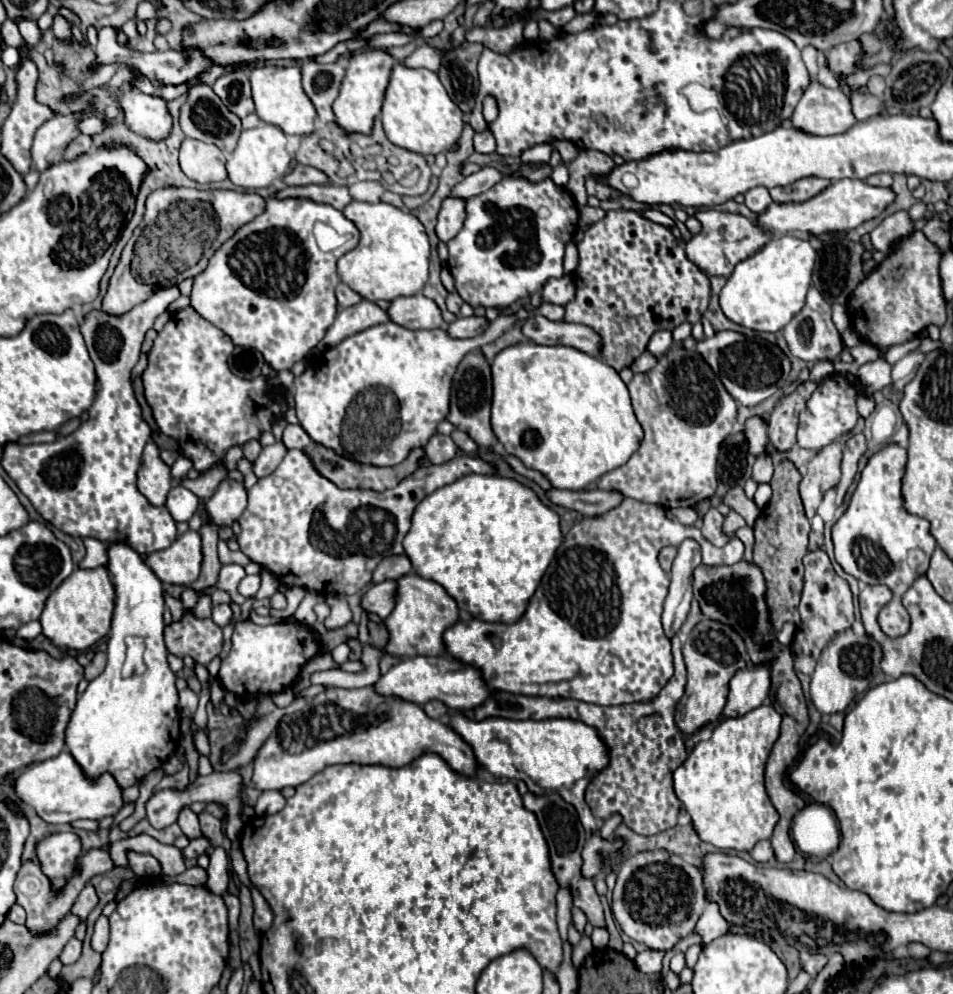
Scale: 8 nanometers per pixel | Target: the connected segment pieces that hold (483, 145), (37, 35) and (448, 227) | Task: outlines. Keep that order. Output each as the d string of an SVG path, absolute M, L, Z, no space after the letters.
M486 130L486 132L478 132L474 134L474 150L480 152L480 154L492 154L496 148L496 142L492 138L492 134Z
M20 18L16 24L18 24L18 30L20 30L20 34L22 34L22 38L26 40L28 46L34 46L34 44L38 44L42 40L42 30L38 28L36 22Z
M454 196L444 198L438 212L438 224L436 224L438 238L444 242L452 240L462 230L464 220L466 220L466 200Z

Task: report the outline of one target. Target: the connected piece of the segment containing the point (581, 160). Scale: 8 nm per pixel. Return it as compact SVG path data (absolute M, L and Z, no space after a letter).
M582 150L576 160L568 164L570 170L570 182L566 184L566 190L574 196L578 206L586 204L586 188L584 188L584 176L608 176L616 168L616 162L596 150Z

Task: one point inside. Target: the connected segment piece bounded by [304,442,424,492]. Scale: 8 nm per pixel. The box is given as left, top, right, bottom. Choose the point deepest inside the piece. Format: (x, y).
(345, 473)

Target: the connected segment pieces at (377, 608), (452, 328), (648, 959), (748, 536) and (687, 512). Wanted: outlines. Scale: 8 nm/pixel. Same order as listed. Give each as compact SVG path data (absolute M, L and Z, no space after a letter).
M386 580L366 590L360 600L360 606L366 614L376 614L384 620L394 608L394 598L396 598L396 582Z
M476 316L456 318L454 322L450 322L446 326L446 332L452 338L474 338L474 336L482 334L486 330L486 326L488 326L488 322L484 318L476 318Z
M644 950L642 954L636 956L636 968L646 974L656 974L662 968L662 956L664 956L664 952Z
M750 527L741 528L736 532L735 536L740 538L740 540L745 545L744 559L747 562L751 562L752 555L753 555L752 550L753 550L753 545L754 545L753 529Z
M672 508L668 510L678 522L686 524L686 526L692 526L696 522L696 512L692 508Z

